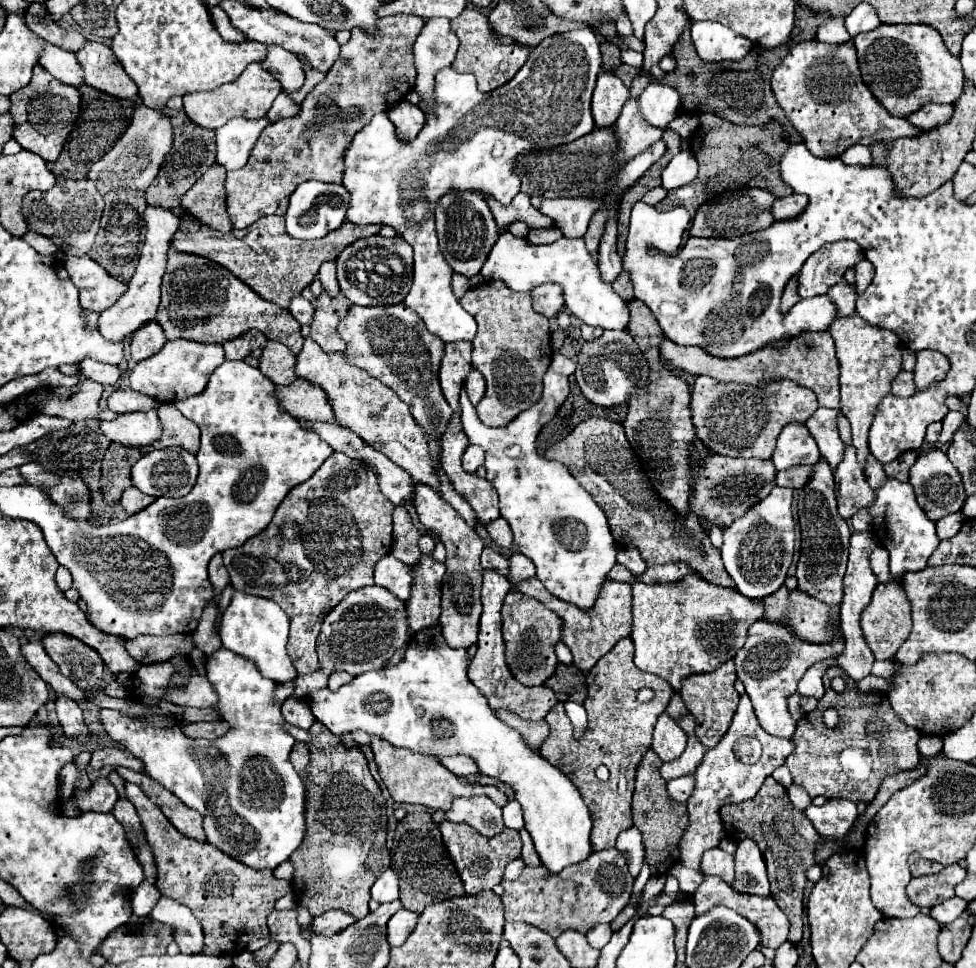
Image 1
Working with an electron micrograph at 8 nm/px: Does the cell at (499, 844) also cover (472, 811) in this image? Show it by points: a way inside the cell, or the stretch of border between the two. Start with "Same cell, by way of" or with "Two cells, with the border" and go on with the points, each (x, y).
Two cells, with the border (446, 820), (456, 823), (467, 823), (474, 827), (478, 833), (486, 837), (497, 835), (505, 826)

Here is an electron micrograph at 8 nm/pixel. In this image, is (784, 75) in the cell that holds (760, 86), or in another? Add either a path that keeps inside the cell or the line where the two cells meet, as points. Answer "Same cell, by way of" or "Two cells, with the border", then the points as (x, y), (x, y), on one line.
Two cells, with the border (796, 130), (789, 124), (784, 112), (777, 106), (776, 98), (772, 93), (771, 78), (776, 67), (783, 61), (783, 58), (794, 45), (816, 39)

